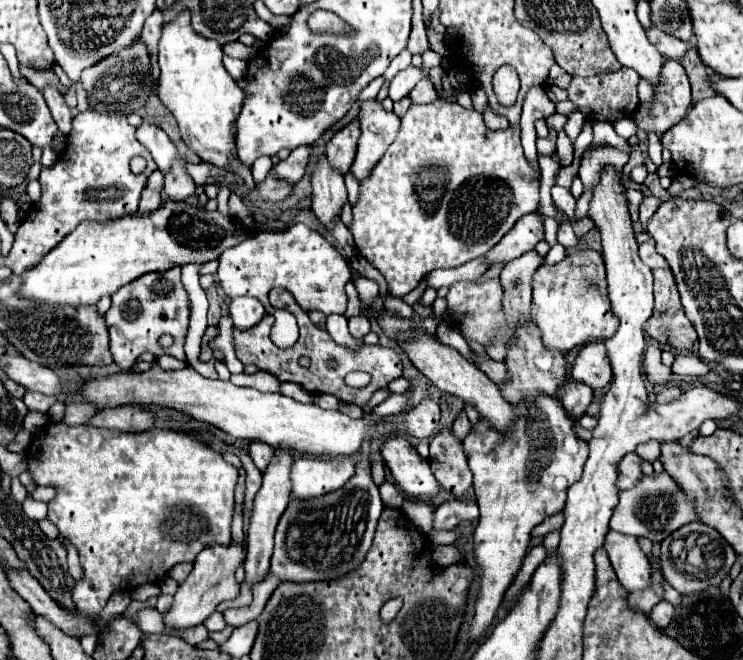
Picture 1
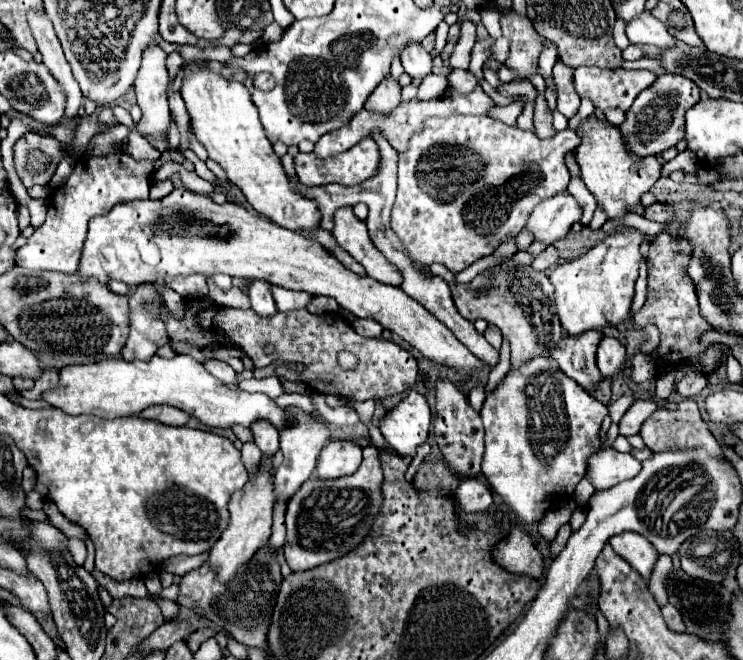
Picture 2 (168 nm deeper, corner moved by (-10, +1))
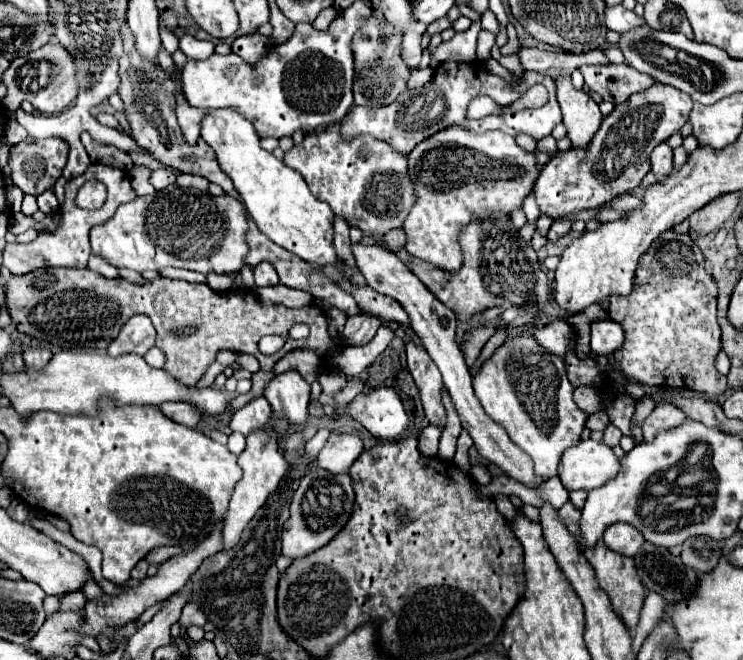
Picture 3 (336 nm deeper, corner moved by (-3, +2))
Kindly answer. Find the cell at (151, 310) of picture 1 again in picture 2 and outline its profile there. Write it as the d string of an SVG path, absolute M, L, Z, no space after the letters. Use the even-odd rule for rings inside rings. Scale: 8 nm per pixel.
M140 284L130 294L130 336L122 350L124 360L148 360L160 346L170 342L164 322L156 320L148 308L158 296L150 284Z

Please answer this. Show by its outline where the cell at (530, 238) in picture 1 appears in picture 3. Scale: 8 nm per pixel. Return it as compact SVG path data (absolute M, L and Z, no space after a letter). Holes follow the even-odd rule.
M655 83L653 87L631 95L625 103L615 105L613 113L603 119L603 125L585 151L569 149L547 161L533 187L541 213L557 221L571 213L609 203L613 197L635 189L649 171L651 151L687 123L691 107L693 99L689 99L689 95L675 87L665 87L663 83Z

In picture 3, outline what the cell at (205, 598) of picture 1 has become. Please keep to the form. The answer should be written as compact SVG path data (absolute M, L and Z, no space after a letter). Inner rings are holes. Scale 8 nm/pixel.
M273 429L271 431L255 431L253 435L247 437L247 447L239 455L239 467L243 469L243 477L237 483L237 487L233 489L229 509L223 517L223 529L221 529L221 533L223 533L223 551L233 549L233 545L241 539L245 527L249 527L253 515L257 515L257 511L265 505L265 501L277 489L279 481L283 479L283 475L289 469L289 463L277 451L277 439L279 439L279 435Z

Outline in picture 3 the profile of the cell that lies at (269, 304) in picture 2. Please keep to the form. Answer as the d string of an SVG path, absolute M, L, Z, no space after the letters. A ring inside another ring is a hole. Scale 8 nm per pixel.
M267 261L259 263L257 267L253 267L253 277L255 277L255 285L257 287L267 287L267 285L277 285L279 283L277 271Z

